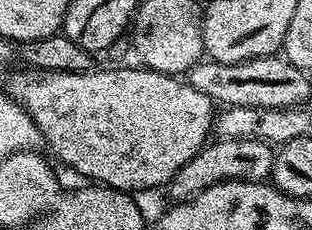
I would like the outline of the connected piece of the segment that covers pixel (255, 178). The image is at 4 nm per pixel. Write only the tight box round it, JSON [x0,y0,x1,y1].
[169,138,276,202]

